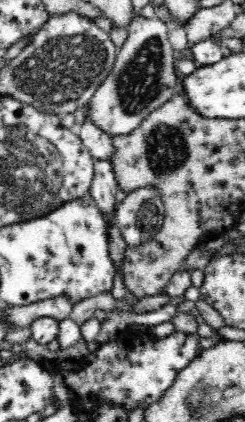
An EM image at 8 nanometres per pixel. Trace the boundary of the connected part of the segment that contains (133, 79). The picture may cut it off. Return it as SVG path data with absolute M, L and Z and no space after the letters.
M158 17L132 19L127 27L127 38L118 48L111 73L86 105L86 117L99 129L112 136L127 135L141 125L146 115L182 92L181 76L175 67L178 54L167 37L168 27L169 24Z

